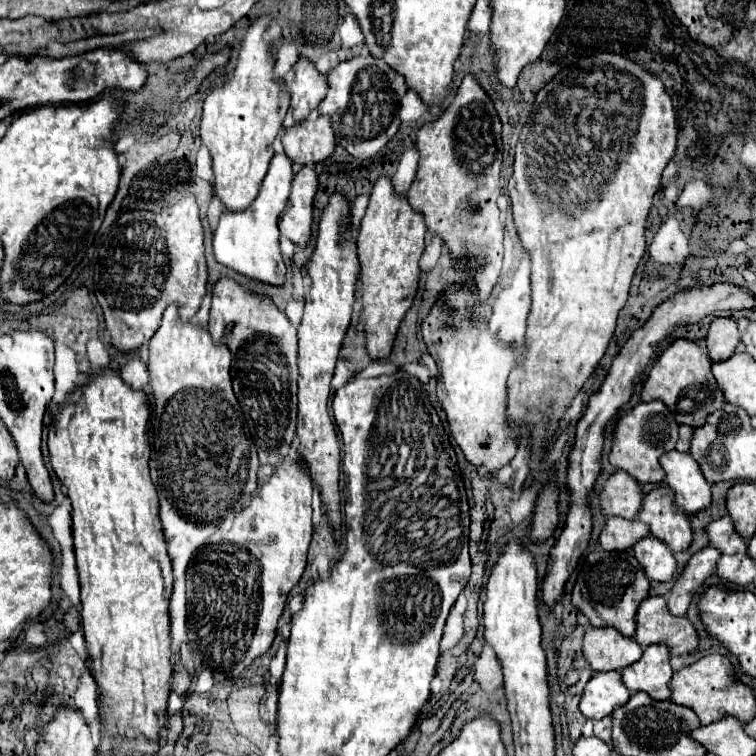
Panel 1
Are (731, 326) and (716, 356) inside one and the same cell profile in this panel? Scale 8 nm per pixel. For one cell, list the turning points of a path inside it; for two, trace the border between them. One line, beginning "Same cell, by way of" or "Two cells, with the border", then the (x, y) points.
Same cell, by way of (721, 341)

